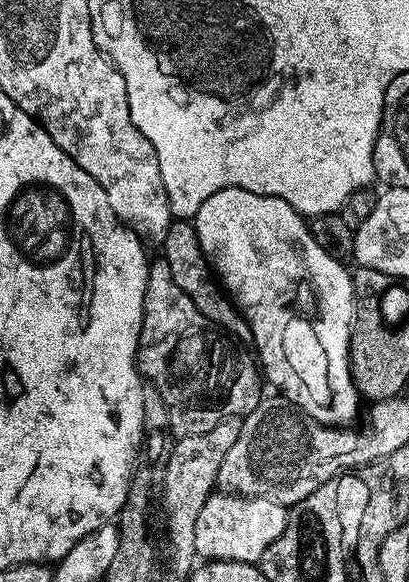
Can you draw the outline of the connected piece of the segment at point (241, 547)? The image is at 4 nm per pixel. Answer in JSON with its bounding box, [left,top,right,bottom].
[196,495,287,562]

